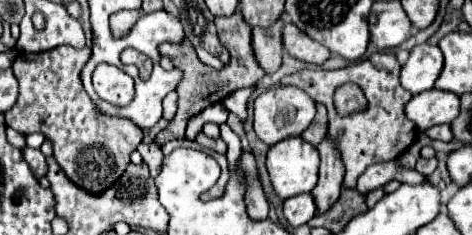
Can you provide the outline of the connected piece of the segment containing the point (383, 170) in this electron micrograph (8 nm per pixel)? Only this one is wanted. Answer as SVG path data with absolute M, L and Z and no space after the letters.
M400 159L394 161L386 161L386 163L376 163L370 169L366 169L366 173L358 179L358 193L368 195L374 189L384 187L390 181L400 181L400 183L410 183L410 185L418 185L424 181L424 177L416 171L416 169L404 169L400 165Z

